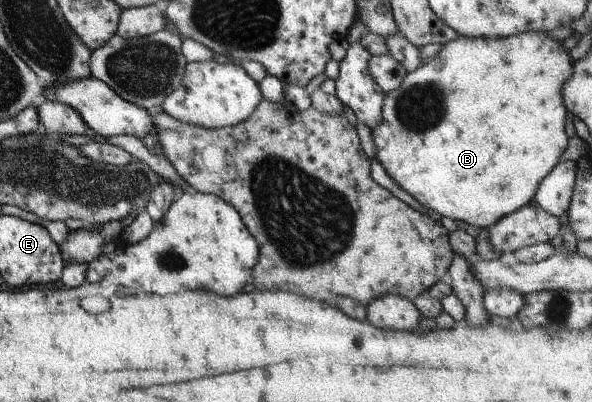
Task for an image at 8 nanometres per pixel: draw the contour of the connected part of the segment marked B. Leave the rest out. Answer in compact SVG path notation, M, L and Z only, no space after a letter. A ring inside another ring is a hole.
M546 31L524 32L505 38L479 38L458 35L455 40L442 44L439 52L425 60L421 66L406 73L401 84L395 90L384 93L381 107L381 122L370 130L375 144L375 159L385 172L425 208L431 208L439 216L446 216L457 222L475 224L480 229L490 227L502 216L533 202L540 180L560 161L568 143L565 135L565 112L561 87L572 73L572 60L569 53L561 48L559 41L550 38Z

